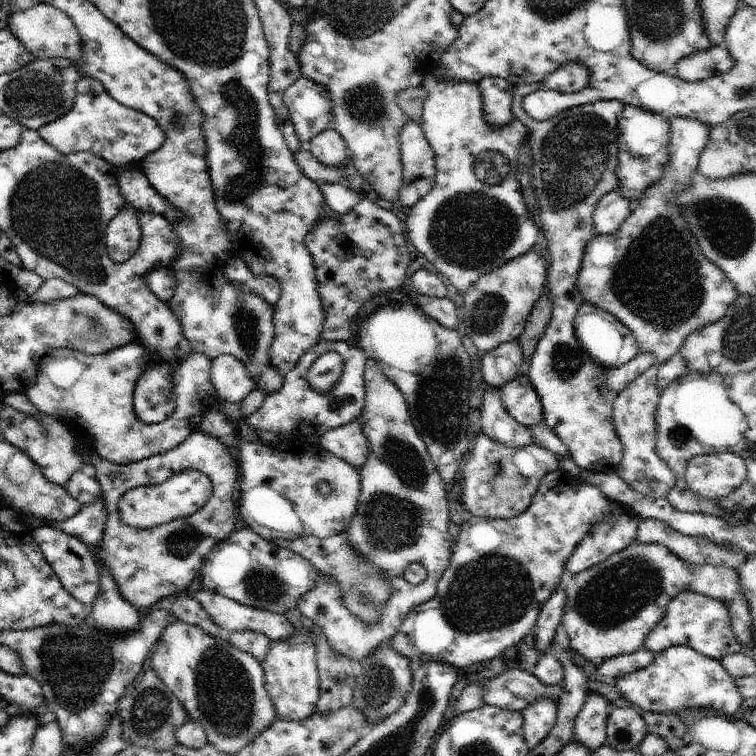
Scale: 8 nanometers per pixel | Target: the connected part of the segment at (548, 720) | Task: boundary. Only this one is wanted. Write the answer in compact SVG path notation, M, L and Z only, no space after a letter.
M540 696L530 708L522 710L524 716L523 731L524 740L528 750L534 750L552 730L557 719L558 705L552 702L552 698Z

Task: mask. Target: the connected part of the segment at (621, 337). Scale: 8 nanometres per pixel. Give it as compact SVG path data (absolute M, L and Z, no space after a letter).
M590 302L581 303L574 321L576 338L594 362L620 368L639 353L638 342L627 326L620 326L622 332L600 316L598 309Z

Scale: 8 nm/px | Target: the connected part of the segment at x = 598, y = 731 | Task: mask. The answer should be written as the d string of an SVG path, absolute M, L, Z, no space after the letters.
M592 692L587 694L584 706L576 718L572 742L580 742L590 754L606 743L606 720L612 711L608 698Z

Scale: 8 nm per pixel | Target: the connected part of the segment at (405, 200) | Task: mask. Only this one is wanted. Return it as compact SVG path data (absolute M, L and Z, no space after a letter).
M414 120L404 126L399 142L402 160L400 202L412 208L434 186L436 154L426 140L421 125Z

